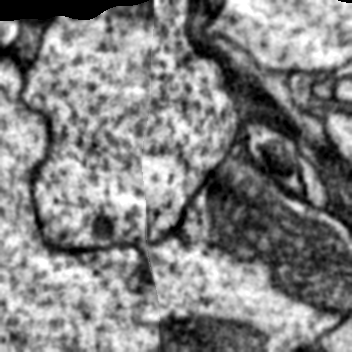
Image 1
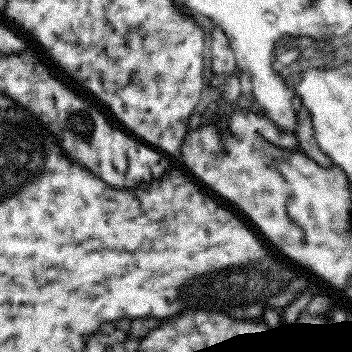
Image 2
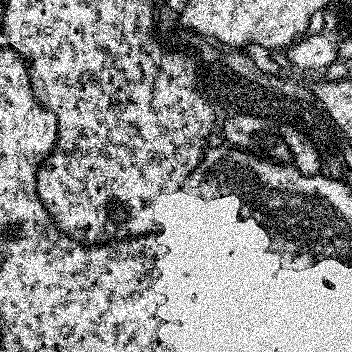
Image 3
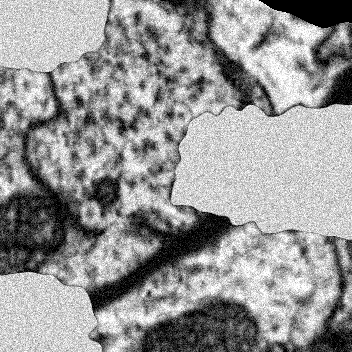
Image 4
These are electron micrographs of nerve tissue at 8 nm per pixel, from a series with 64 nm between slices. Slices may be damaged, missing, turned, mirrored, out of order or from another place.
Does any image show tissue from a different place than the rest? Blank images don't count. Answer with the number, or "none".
none

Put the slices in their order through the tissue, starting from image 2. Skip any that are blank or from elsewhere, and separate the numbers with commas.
2, 4, 3, 1

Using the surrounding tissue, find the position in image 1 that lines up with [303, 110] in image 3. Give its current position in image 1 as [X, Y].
[318, 144]

